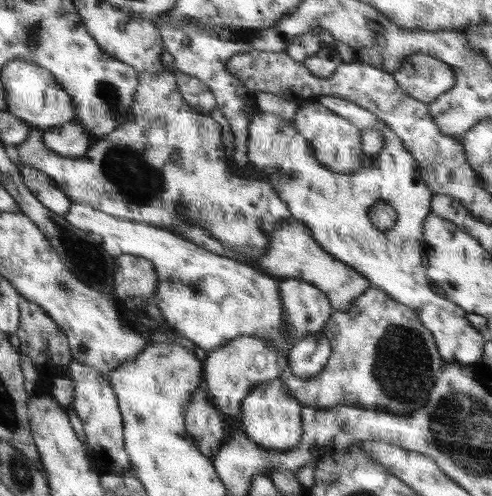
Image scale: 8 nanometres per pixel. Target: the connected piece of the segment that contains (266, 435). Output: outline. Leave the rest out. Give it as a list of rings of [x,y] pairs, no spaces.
[[[279,377],[258,383],[241,402],[241,424],[249,440],[261,448],[280,452],[294,449],[302,437],[301,407],[297,398],[290,393]]]

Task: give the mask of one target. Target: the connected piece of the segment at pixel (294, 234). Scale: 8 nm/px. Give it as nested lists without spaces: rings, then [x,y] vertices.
[[[294,218],[284,219],[274,227],[266,254],[255,265],[260,271],[278,279],[298,278],[312,283],[328,295],[333,311],[348,311],[352,301],[364,293],[372,282],[356,275],[347,263],[340,262],[328,254],[312,236],[308,228]]]

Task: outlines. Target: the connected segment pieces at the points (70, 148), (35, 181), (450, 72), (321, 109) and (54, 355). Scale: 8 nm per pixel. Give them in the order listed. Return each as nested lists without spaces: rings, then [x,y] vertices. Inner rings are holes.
[[[78,122],[56,125],[41,131],[47,148],[65,157],[82,157],[92,144],[90,132],[82,125],[78,125]]]
[[[20,164],[17,166],[20,169],[20,174],[23,175],[23,182],[44,206],[61,215],[71,210],[71,198],[68,198],[68,195],[59,189],[48,174],[34,168],[28,168],[28,166],[20,166]]]
[[[422,53],[408,55],[392,75],[406,95],[429,106],[456,85],[454,69],[448,63]]]
[[[324,100],[306,101],[299,105],[293,124],[308,140],[313,157],[332,171],[350,174],[362,168],[365,154],[362,150],[361,128],[332,111]]]
[[[25,300],[20,305],[19,354],[28,356],[36,368],[49,364],[66,367],[73,358],[66,335],[52,317],[35,302]]]

